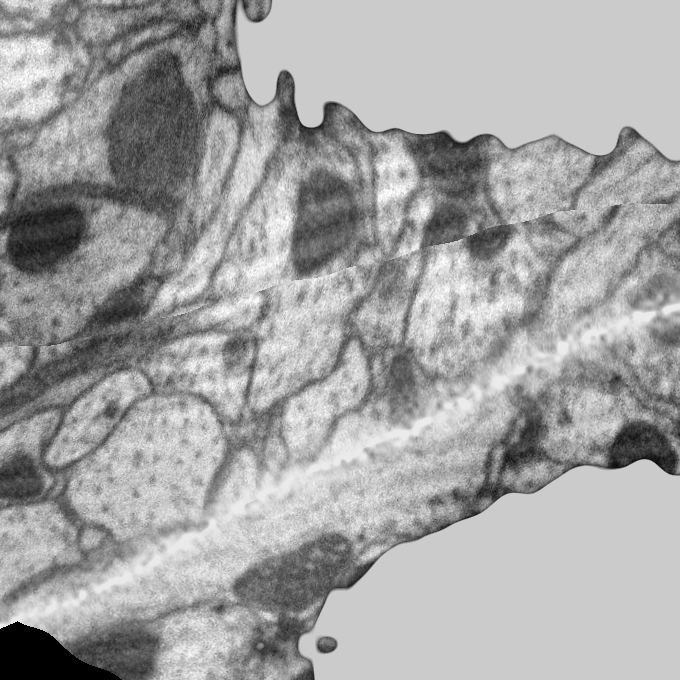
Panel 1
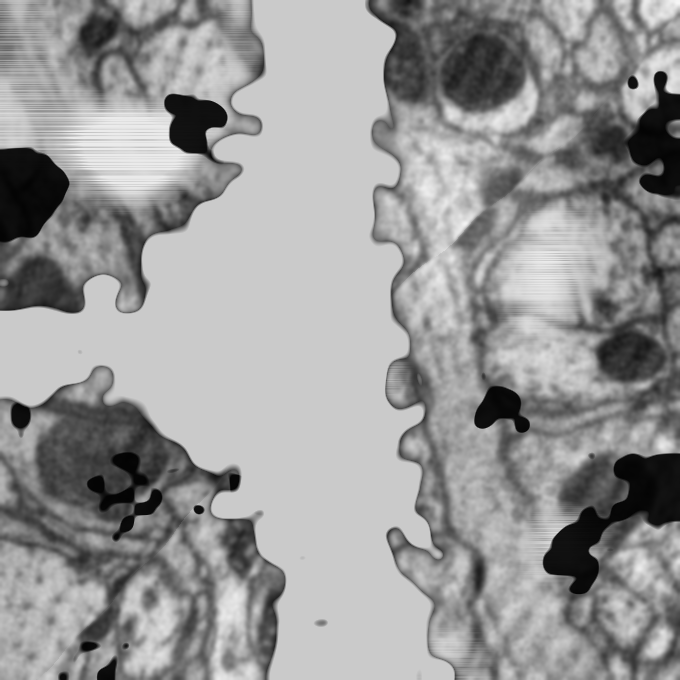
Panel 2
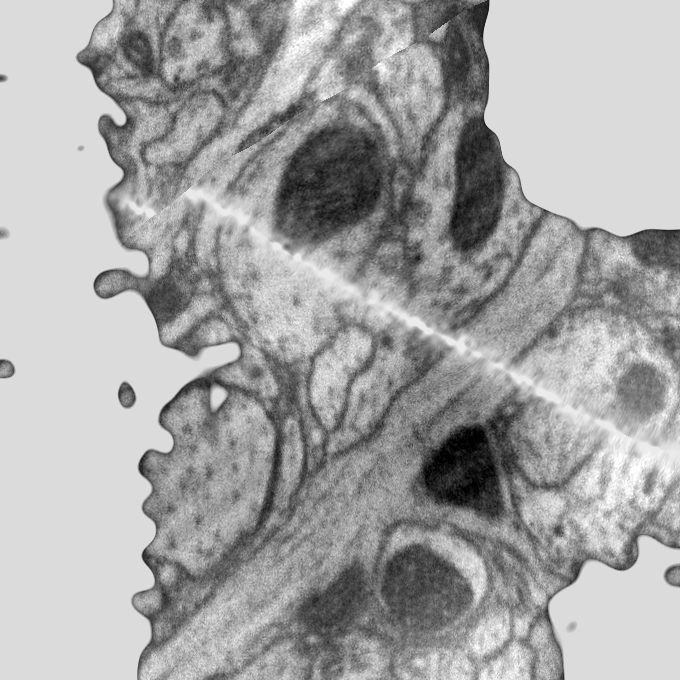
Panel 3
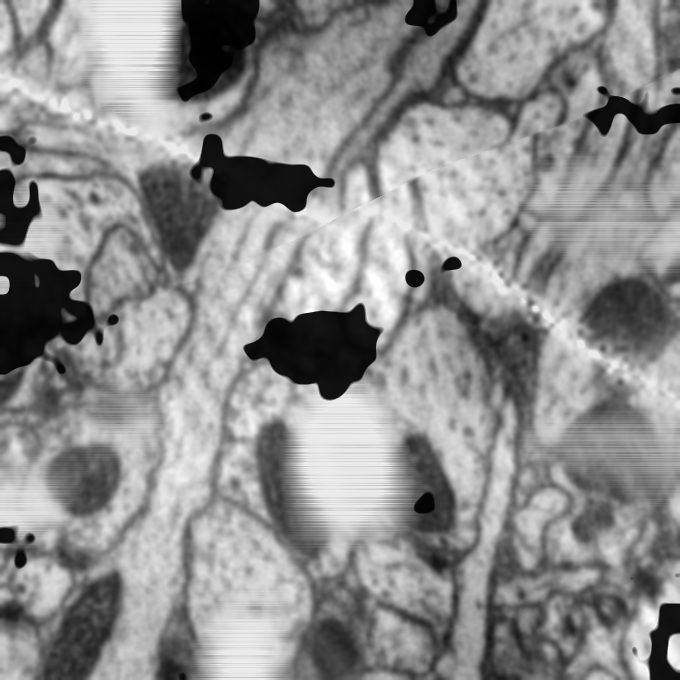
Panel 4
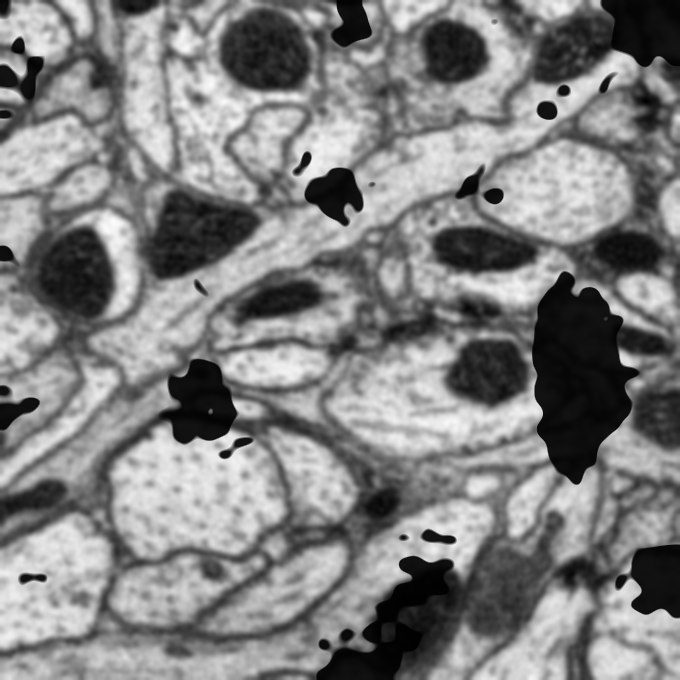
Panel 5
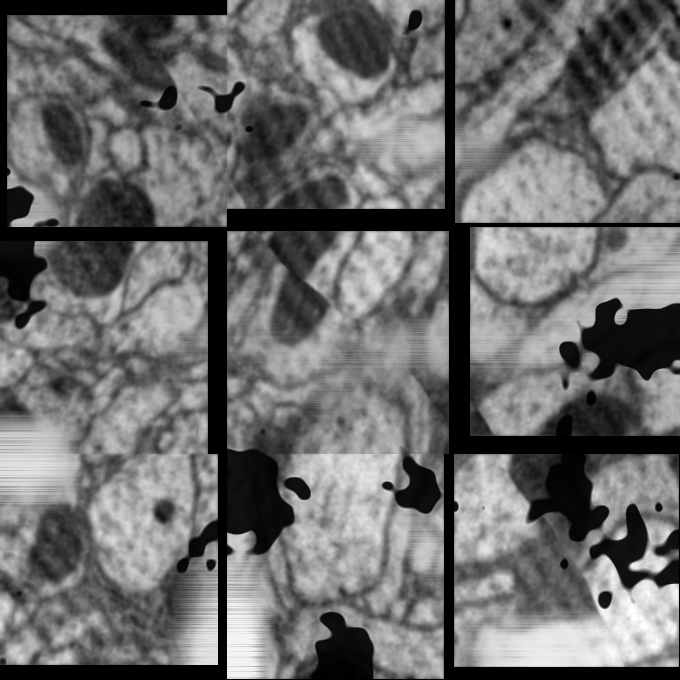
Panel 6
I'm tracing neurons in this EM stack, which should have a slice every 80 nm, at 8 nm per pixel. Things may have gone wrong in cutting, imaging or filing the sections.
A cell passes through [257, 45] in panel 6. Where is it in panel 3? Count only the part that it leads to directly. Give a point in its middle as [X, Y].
[494, 625]

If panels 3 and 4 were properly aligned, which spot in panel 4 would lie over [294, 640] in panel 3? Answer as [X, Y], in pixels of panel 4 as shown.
[308, 12]

